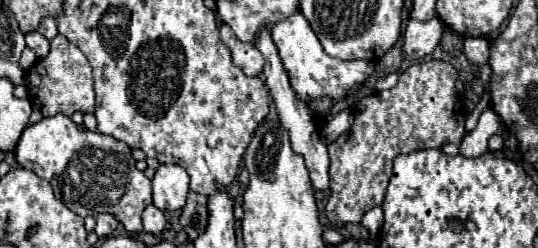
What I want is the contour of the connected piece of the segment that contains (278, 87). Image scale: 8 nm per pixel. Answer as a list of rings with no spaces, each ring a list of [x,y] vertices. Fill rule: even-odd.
[[[263,25],[259,29],[259,35],[255,35],[255,41],[253,43],[255,43],[255,47],[265,57],[265,67],[263,67],[265,85],[269,87],[271,97],[273,97],[273,101],[277,105],[277,113],[279,113],[281,123],[289,131],[293,149],[297,153],[301,153],[303,159],[305,159],[305,165],[307,165],[307,171],[309,171],[309,179],[311,179],[311,187],[313,187],[313,193],[315,193],[315,203],[319,205],[329,195],[329,155],[327,155],[327,147],[317,137],[317,129],[313,125],[313,117],[311,117],[311,111],[309,111],[307,103],[303,103],[299,99],[299,95],[295,95],[295,89],[291,87],[291,83],[287,79],[287,71],[285,71],[285,67],[283,67],[283,63],[279,59],[277,47],[275,47],[275,43],[271,39],[271,29],[267,25]]]

